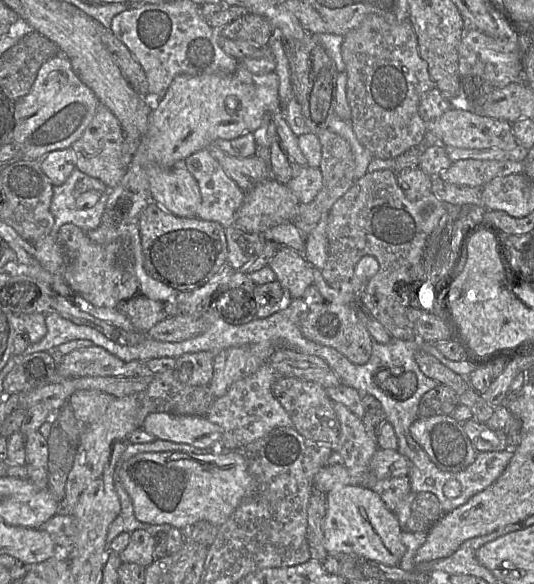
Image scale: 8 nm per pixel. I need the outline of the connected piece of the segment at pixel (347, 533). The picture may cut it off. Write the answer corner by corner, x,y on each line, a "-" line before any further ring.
346,485
326,494
323,531
328,554
355,554
388,566
397,566
406,551
396,514
388,509
376,492
365,487

